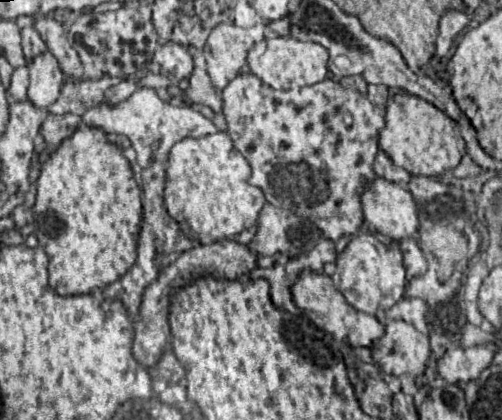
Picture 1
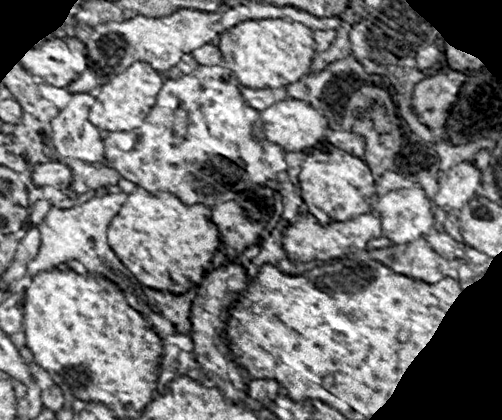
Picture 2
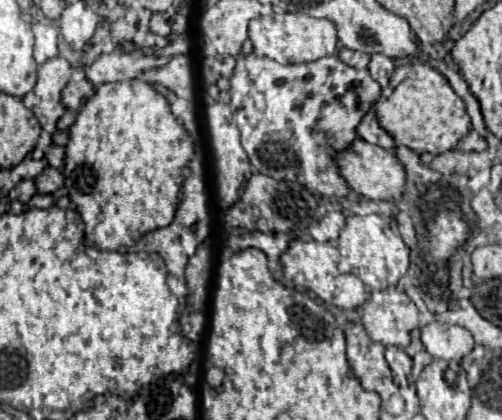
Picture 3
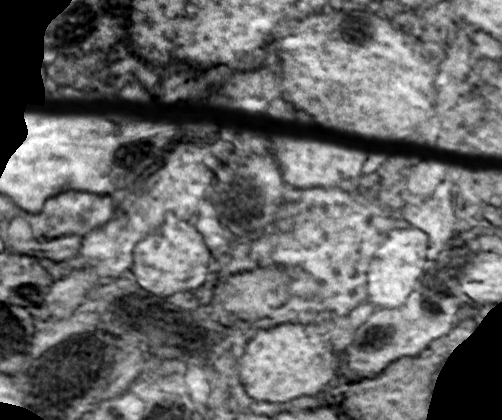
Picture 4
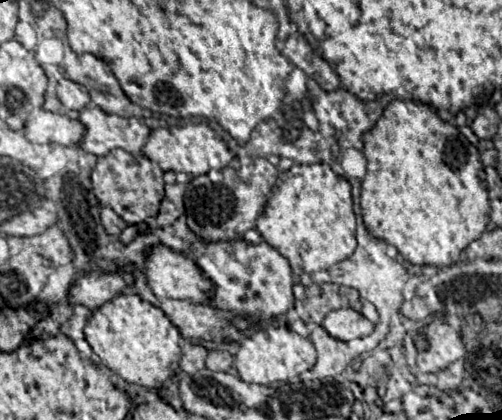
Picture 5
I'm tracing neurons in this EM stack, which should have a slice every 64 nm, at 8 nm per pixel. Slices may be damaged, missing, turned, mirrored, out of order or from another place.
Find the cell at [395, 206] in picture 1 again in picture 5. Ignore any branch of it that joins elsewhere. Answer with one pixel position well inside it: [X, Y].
[169, 274]

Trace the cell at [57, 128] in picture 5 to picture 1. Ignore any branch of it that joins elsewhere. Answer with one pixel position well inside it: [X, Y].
[461, 365]

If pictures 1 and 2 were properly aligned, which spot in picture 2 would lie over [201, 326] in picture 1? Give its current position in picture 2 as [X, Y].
[257, 341]

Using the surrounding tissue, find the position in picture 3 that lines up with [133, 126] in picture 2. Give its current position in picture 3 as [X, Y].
[276, 61]

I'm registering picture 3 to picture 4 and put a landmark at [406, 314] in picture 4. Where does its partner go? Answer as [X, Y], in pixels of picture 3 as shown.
[334, 13]

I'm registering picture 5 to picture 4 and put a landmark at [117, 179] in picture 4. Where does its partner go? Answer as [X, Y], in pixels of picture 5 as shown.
[143, 98]

